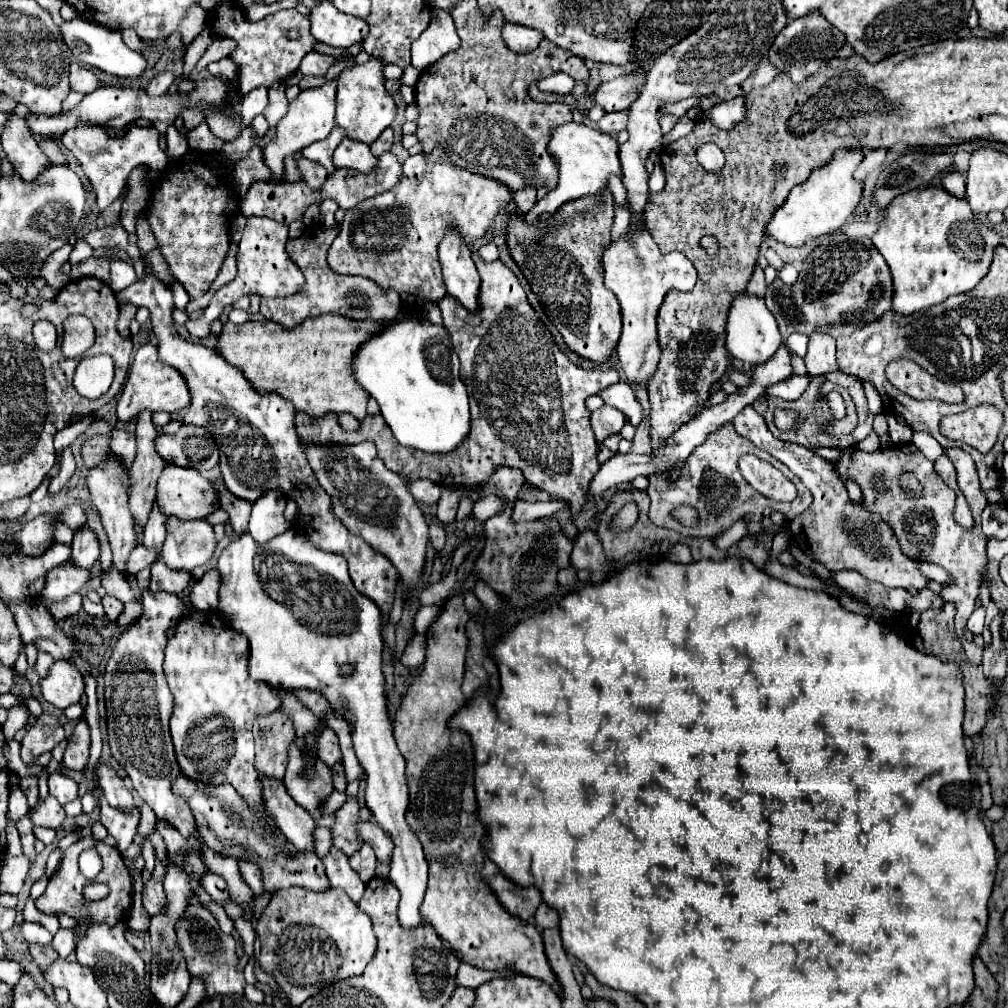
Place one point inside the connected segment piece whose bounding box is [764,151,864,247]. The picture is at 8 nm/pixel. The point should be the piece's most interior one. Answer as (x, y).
(824, 201)

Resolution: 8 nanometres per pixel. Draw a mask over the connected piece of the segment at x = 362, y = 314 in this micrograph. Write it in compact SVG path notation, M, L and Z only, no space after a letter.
M310 225L310 229L306 229L298 239L288 239L286 251L288 251L290 259L304 273L306 283L294 295L262 297L260 313L268 321L280 323L282 327L290 329L296 323L302 323L306 317L324 315L326 311L336 313L336 315L344 315L348 319L360 319L360 321L366 321L366 319L388 321L388 319L394 319L398 315L398 311L400 311L400 295L394 289L384 291L372 279L366 279L366 277L342 277L342 275L336 275L328 267L326 253L328 253L328 247L332 245L332 241L336 237L336 231L338 231L338 227L324 229L322 225Z

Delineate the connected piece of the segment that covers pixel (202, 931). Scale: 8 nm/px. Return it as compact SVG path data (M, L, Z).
M194 903L188 907L188 915L178 923L178 939L188 961L188 971L192 977L202 977L206 983L206 995L228 995L228 997L244 997L246 981L244 973L238 971L240 957L236 955L236 939L232 935L224 935L220 931L214 915L202 905Z

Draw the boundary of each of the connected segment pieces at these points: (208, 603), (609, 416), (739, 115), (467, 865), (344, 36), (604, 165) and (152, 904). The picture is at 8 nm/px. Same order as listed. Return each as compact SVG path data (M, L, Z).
M216 569L208 571L200 581L194 583L192 593L190 593L190 601L196 609L200 611L208 611L208 609L216 609L218 607L218 591L222 585L222 577Z
M606 404L592 413L592 429L598 443L612 433L620 433L624 423L624 414L621 411L611 410Z
M730 97L722 101L720 105L706 111L706 115L716 123L720 129L732 129L736 123L740 123L746 117L746 97Z
M462 595L450 597L442 605L440 617L426 631L424 671L408 687L394 717L394 737L406 759L410 789L406 823L420 839L430 865L428 889L420 913L464 963L490 971L514 965L516 973L542 979L560 993L556 977L546 963L548 959L544 955L540 931L534 929L534 925L508 915L480 875L484 867L484 827L476 819L472 745L464 731L450 731L446 727L446 719L466 703L460 685L468 647L464 631L468 619L470 613L464 609Z
M322 1L310 11L312 35L332 47L348 49L368 33L368 23L354 15L344 15L330 1Z
M574 121L554 127L548 141L548 153L552 155L558 167L558 183L556 183L556 189L552 189L544 199L540 199L532 207L532 213L524 217L526 223L534 223L536 217L542 213L554 213L566 201L572 201L590 193L600 193L602 189L606 189L608 175L612 173L620 175L620 161L618 161L616 149L618 149L616 139L596 131L594 127L578 125Z
M150 879L142 891L142 903L144 903L144 909L148 911L148 915L156 915L158 911L162 911L162 907L164 907L162 883L156 883Z

